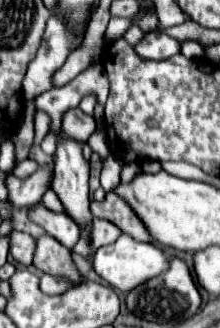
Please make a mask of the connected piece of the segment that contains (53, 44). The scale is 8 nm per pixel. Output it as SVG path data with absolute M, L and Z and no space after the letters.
M51 16L43 32L41 44L33 60L29 62L27 76L23 80L23 98L37 98L51 88L51 76L63 66L67 56L83 43L84 34L71 34L61 16Z

